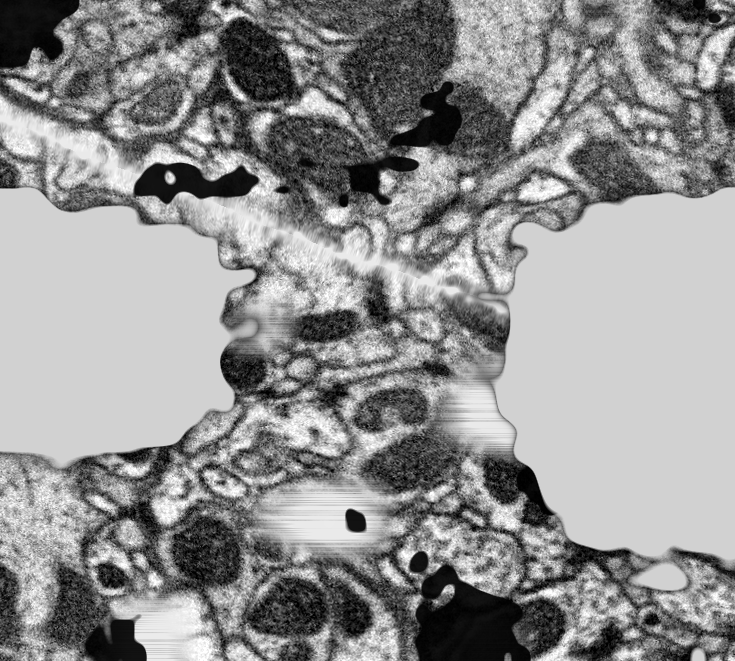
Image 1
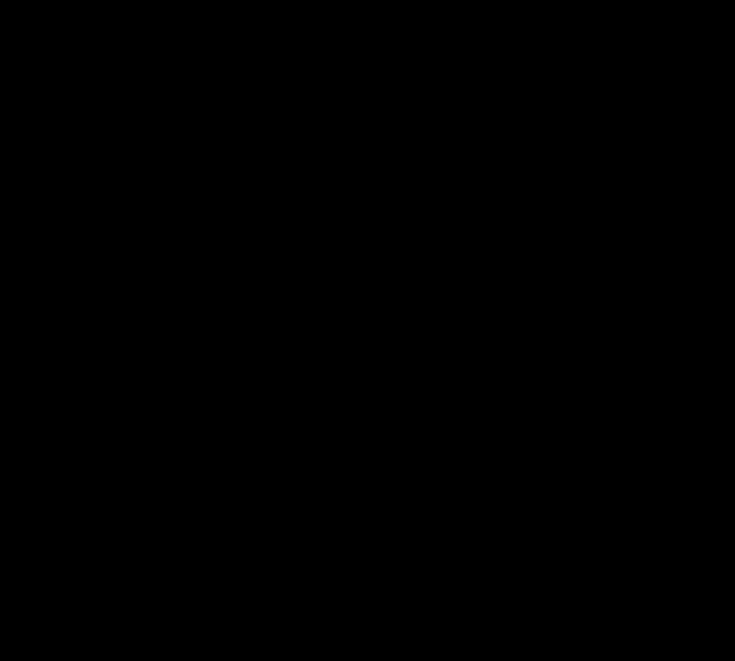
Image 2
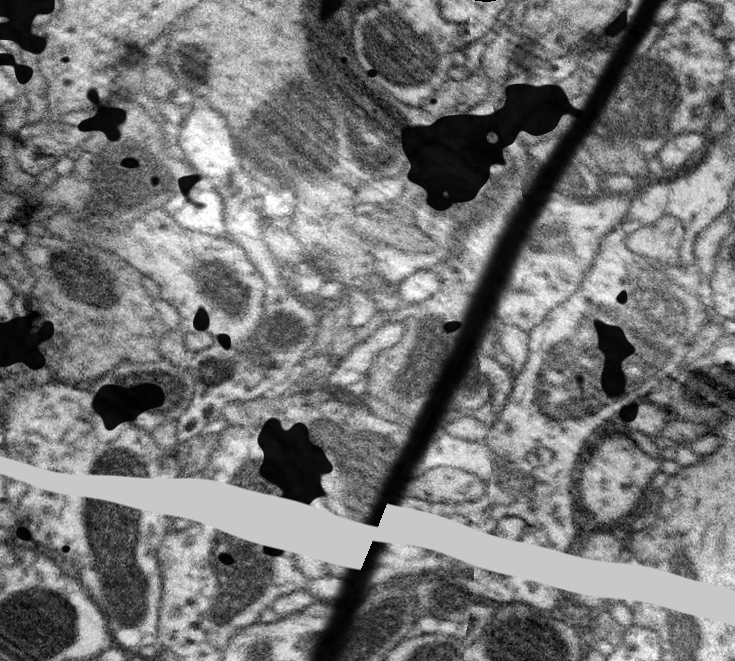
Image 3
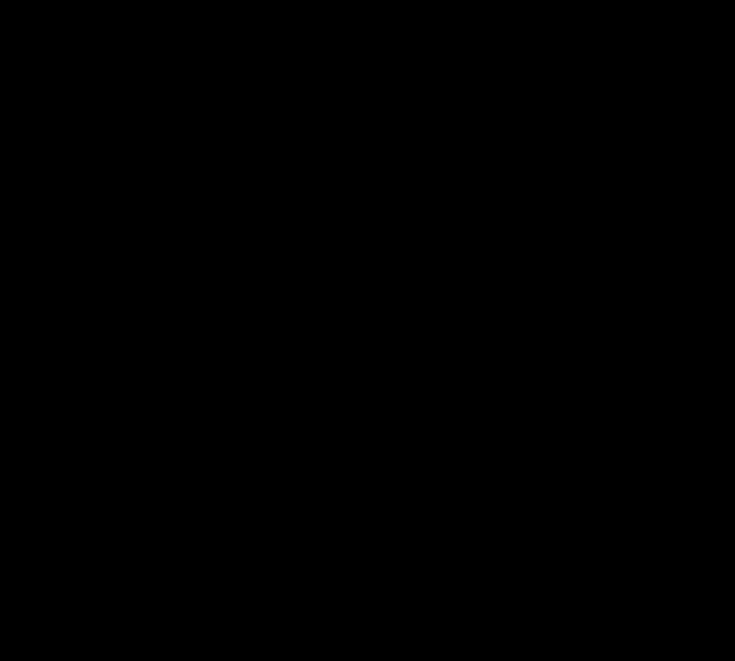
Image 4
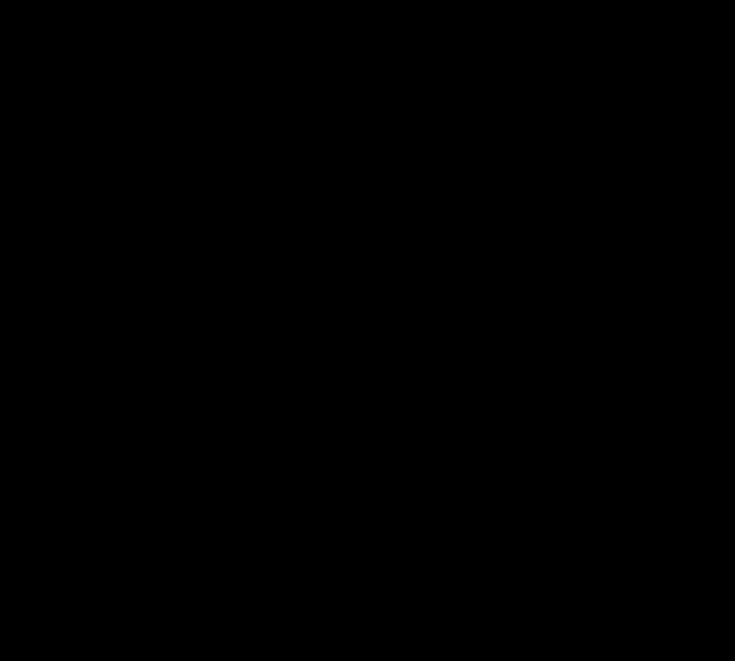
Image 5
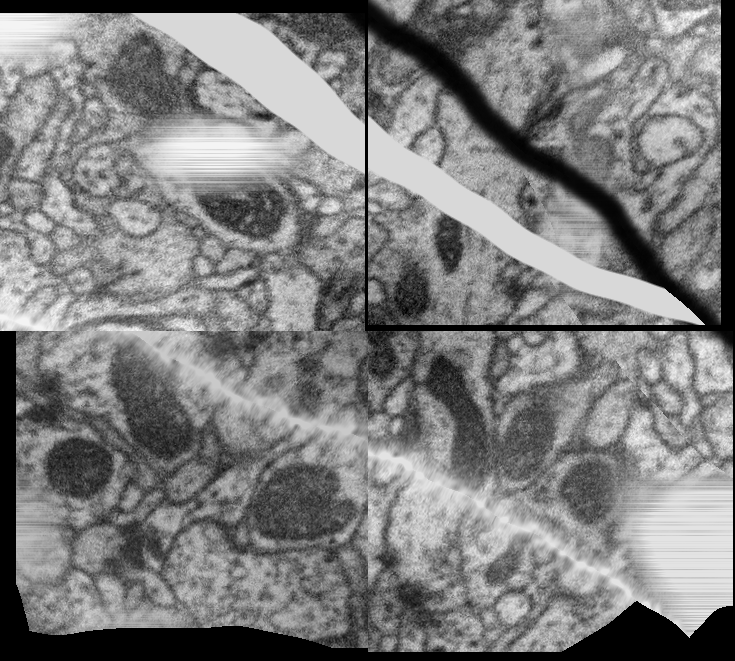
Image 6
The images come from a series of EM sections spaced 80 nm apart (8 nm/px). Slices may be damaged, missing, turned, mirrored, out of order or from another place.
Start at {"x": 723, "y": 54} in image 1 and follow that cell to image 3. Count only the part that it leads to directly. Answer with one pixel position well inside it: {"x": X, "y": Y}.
{"x": 2, "y": 90}

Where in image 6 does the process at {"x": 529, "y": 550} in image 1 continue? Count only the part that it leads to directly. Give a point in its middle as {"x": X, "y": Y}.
{"x": 305, "y": 368}

